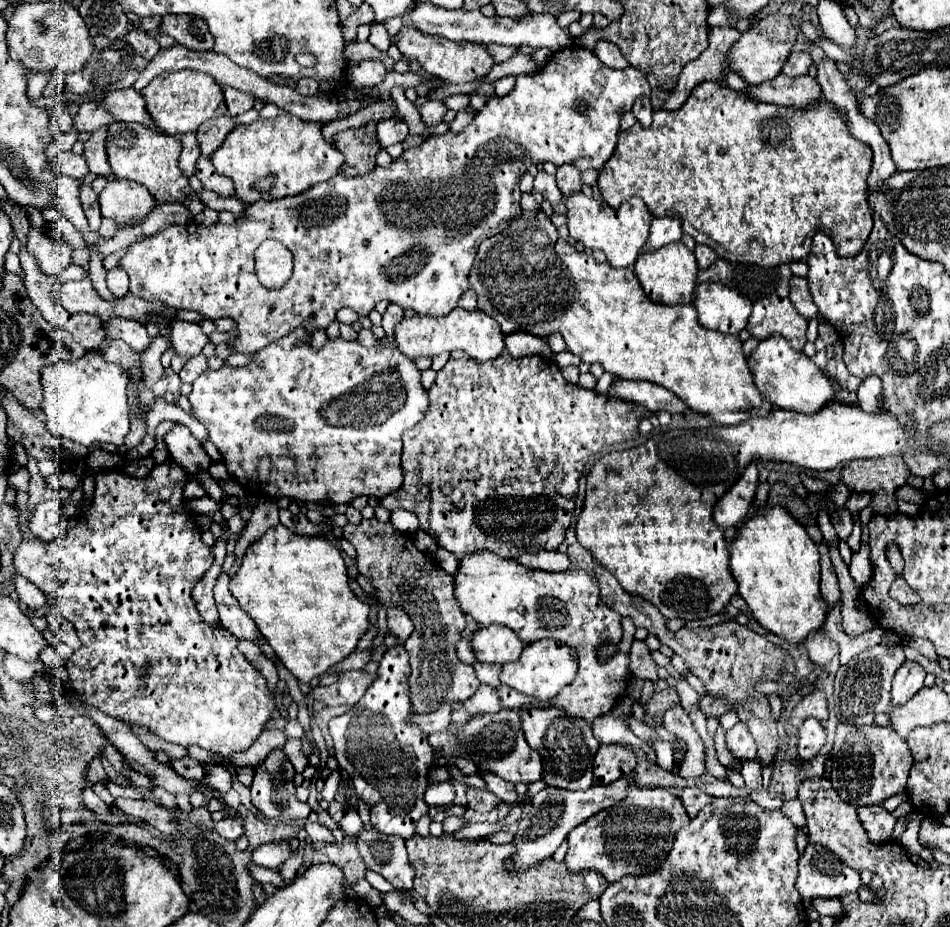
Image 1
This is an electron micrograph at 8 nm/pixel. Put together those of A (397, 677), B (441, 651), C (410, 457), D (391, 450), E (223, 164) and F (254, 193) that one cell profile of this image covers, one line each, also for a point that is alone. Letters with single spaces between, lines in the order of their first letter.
A
B
C
D
E F

